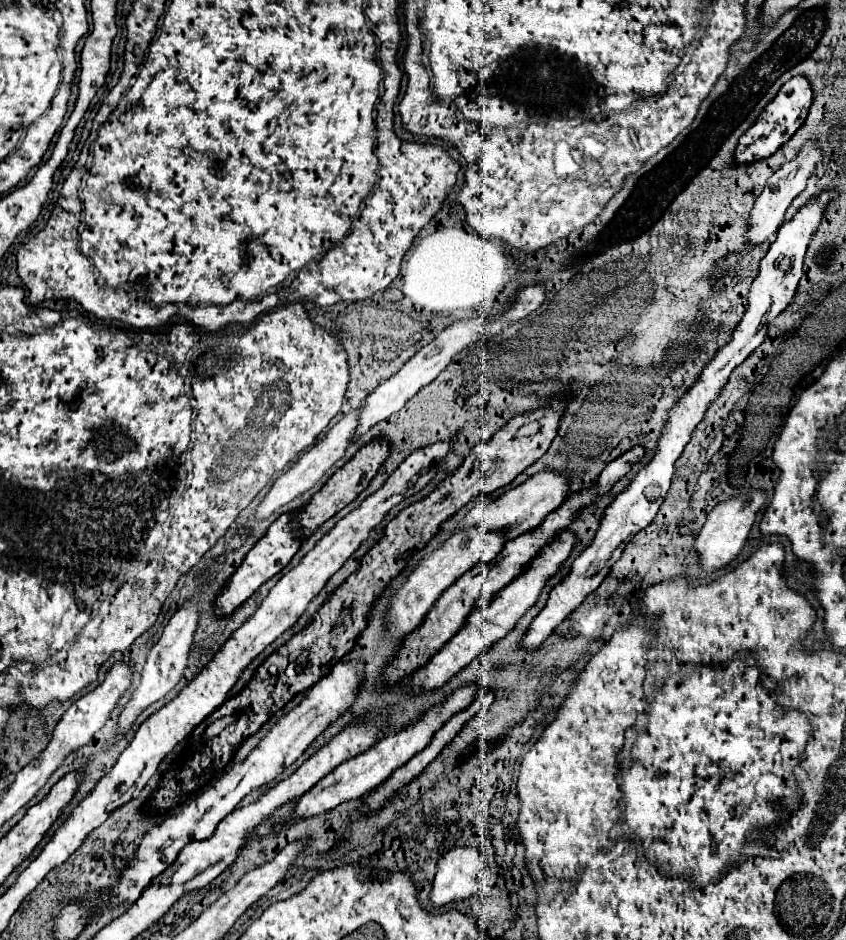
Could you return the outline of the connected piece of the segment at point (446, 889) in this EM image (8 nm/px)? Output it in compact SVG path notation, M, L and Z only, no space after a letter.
M453 848L441 856L429 900L435 908L477 894L477 878L483 870L483 856L475 848Z

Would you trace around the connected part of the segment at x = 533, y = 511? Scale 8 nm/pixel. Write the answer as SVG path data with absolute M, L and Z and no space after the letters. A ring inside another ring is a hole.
M545 470L543 474L535 474L535 478L529 478L521 486L507 490L497 500L487 502L487 504L483 504L483 502L477 504L457 524L457 528L479 528L483 532L499 532L499 534L505 534L507 540L513 540L513 538L533 530L535 526L539 526L547 514L551 514L553 510L557 510L561 506L565 494L567 494L567 478Z

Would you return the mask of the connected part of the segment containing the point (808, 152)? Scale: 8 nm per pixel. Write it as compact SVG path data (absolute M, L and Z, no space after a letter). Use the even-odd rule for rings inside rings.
M807 142L807 146L799 152L799 158L795 158L795 160L783 164L783 166L767 180L765 190L763 190L761 196L755 200L753 210L749 212L749 224L747 224L747 234L745 234L745 236L747 236L747 242L751 244L751 248L753 248L753 246L761 246L763 242L767 242L767 240L771 240L771 238L775 236L775 232L779 230L779 226L781 226L783 220L785 220L785 210L791 206L793 198L805 188L805 182L807 182L807 178L811 176L813 168L815 168L815 164L819 162L821 156L823 156L823 154L821 154L817 142Z

